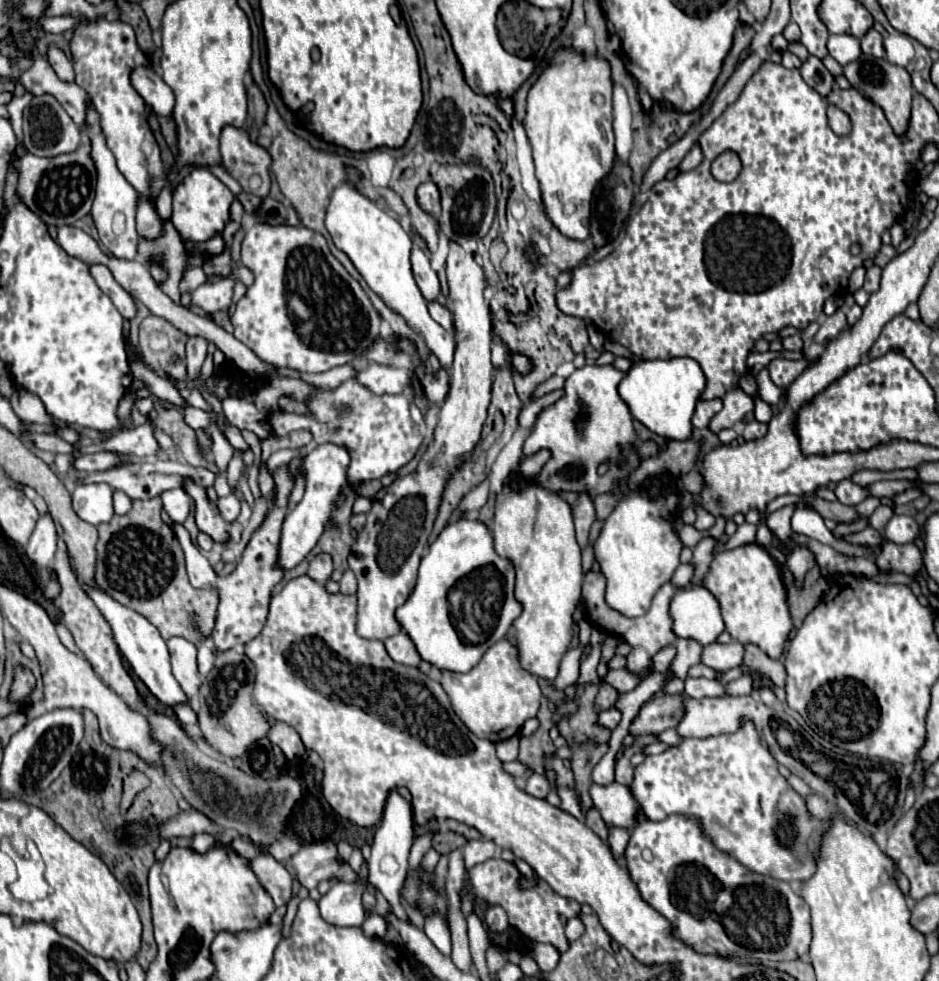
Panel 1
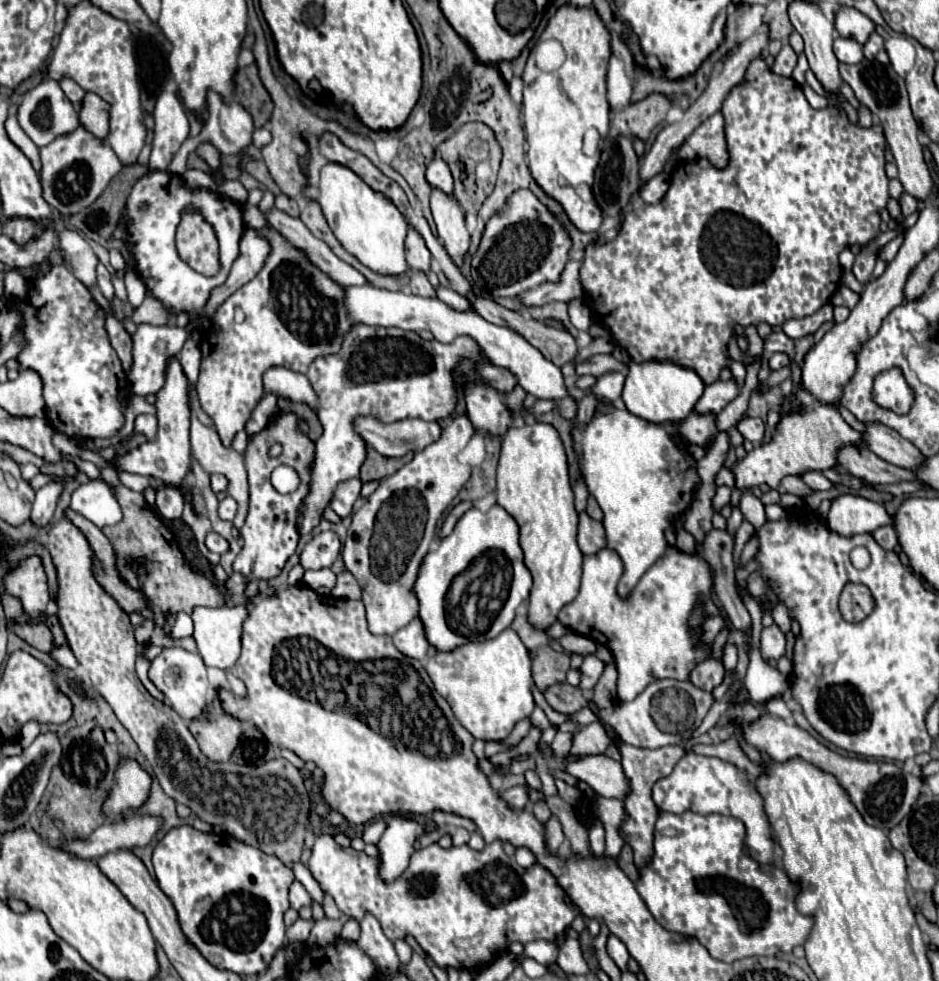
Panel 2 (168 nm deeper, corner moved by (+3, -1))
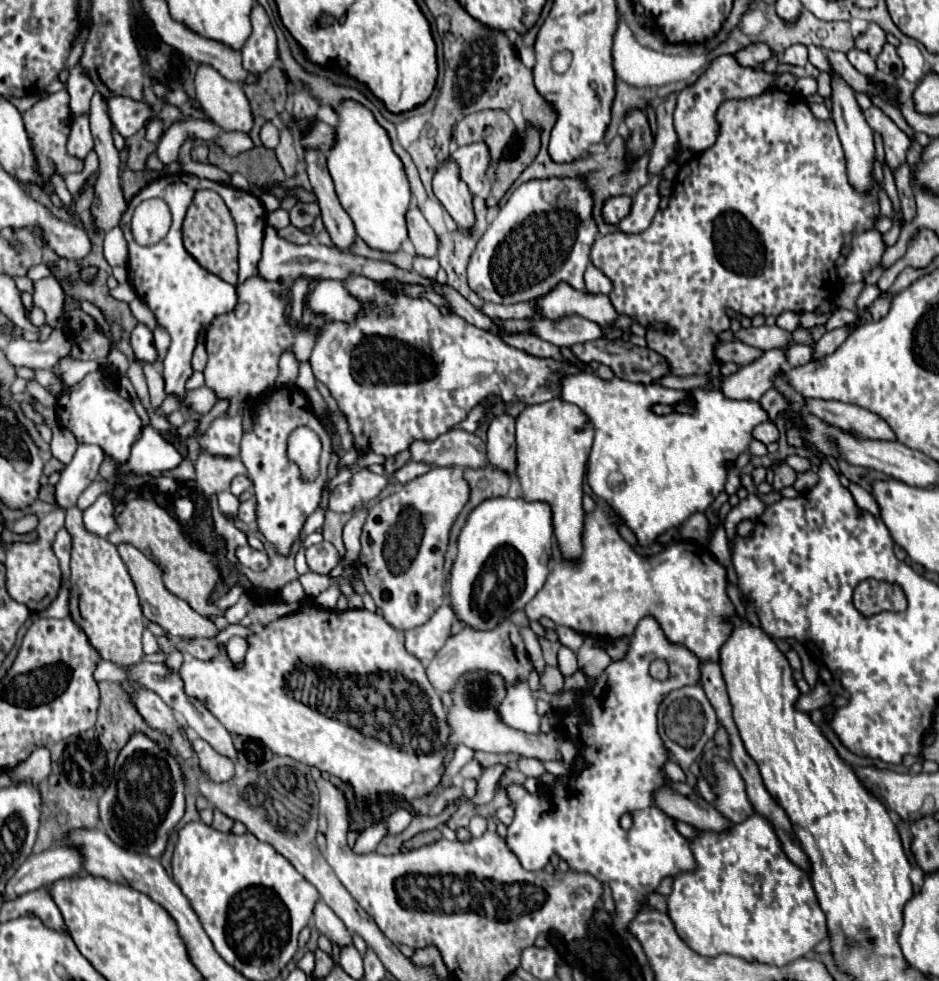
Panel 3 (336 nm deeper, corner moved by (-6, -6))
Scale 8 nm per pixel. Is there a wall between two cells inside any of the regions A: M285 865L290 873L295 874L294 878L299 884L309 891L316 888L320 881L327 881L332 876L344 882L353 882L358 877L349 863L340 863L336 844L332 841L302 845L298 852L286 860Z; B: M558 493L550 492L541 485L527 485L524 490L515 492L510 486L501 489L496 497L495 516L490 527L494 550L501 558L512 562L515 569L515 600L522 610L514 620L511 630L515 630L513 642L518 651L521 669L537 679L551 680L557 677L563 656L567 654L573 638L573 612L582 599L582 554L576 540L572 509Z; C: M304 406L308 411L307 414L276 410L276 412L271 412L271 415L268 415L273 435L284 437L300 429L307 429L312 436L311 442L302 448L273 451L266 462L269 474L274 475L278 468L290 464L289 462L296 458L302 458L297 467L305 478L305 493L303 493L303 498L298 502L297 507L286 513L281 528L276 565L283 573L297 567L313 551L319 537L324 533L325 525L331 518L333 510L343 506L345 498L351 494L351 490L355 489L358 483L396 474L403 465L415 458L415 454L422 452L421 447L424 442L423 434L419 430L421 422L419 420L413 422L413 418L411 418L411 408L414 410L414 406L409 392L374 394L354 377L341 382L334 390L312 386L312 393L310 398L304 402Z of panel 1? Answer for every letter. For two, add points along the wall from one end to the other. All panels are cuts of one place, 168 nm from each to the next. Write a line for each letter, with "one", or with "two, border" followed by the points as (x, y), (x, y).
A: one
B: one
C: two, border (301, 457), (323, 442), (339, 445), (349, 454), (346, 483), (333, 502), (334, 508)

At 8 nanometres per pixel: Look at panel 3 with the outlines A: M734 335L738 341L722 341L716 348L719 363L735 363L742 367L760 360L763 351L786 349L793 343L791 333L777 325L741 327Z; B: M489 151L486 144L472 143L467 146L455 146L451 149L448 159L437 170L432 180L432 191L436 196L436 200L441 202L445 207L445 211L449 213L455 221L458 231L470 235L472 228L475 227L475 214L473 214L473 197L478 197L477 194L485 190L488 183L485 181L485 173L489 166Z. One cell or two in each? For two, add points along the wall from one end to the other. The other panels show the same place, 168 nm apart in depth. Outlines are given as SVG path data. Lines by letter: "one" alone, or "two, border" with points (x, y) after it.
A: two, border (738, 341), (758, 347), (762, 351)
B: two, border (448, 159), (456, 166), (457, 177), (473, 196)

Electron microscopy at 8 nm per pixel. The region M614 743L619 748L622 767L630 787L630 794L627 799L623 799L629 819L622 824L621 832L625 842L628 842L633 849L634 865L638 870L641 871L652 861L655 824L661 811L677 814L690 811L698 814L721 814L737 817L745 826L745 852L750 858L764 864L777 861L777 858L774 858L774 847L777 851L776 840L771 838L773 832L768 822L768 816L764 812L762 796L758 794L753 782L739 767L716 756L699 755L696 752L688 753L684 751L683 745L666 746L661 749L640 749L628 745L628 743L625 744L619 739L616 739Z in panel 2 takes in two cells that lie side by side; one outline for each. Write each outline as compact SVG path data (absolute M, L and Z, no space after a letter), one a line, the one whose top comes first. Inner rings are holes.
M619 739L614 741L621 754L624 774L628 778L630 794L627 799L623 799L629 819L621 826L621 832L625 842L633 849L633 860L635 867L641 871L653 858L653 836L656 820L659 817L659 810L653 802L652 789L658 780L664 776L671 775L672 770L680 762L687 752L681 746L666 746L661 749L640 749L624 743Z
M687 752L684 754L684 757L680 759L680 762L676 764L671 775L664 776L663 779L655 783L652 789L652 798L659 812L668 811L669 813L680 814L690 811L698 814L721 814L737 817L745 826L745 852L747 852L750 858L764 864L777 861L777 858L774 858L774 847L777 851L776 840L772 840L771 838L773 832L768 822L768 816L766 816L764 812L762 796L758 794L758 791L754 788L753 782L747 778L746 773L739 769L739 767L732 765L732 763L728 763L716 756Z

